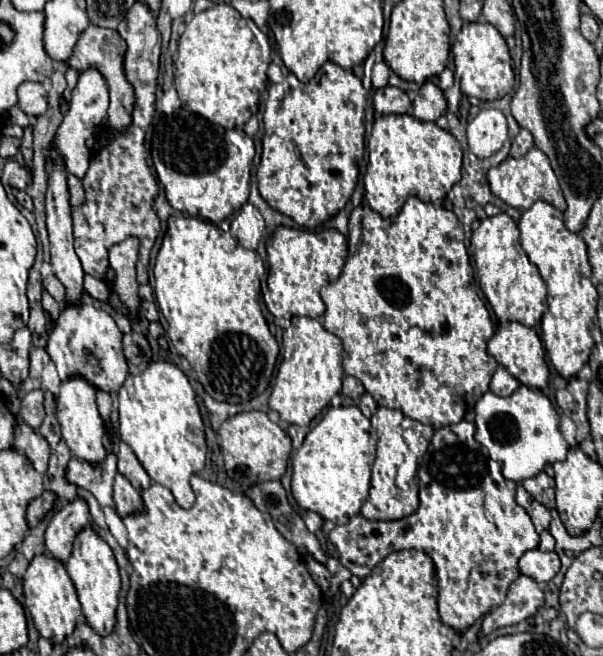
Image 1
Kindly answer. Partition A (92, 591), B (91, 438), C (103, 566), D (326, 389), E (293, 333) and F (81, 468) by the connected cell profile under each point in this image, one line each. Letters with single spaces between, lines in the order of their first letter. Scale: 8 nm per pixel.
A C
B
D E
F

